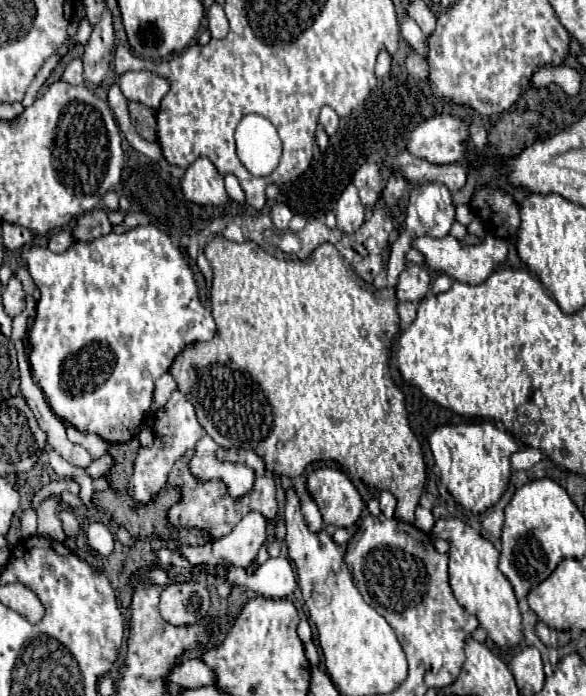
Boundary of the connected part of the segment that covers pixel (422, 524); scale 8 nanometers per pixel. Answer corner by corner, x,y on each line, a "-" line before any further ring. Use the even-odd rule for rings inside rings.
417,508
415,510
415,522
413,522
417,528
421,528
423,532
429,532
431,528
433,528
433,524
435,524
435,518
433,518
433,514
431,514
431,510
425,510
425,508

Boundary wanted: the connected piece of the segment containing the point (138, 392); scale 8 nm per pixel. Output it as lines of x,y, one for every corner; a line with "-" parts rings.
137,226
129,232
123,234
113,234
109,232
109,236
101,236
89,244
85,242
75,242
67,252
63,254
53,254
49,248
43,246
33,246
29,250
23,250
19,254
21,264
27,266
35,286
41,292
41,298
37,300
37,314
33,320
33,326
29,328
29,336
27,336
27,344
29,344
29,364
31,364
31,372
33,372
33,380
39,386
45,386
45,398
51,406
51,410
63,418
67,424
75,426
81,434
97,434
99,438
103,438
105,442
129,442
141,428
141,422
145,418
145,414
151,408
151,400
153,400
153,388
155,388
155,380
169,370
169,366
173,364
175,356
179,352
185,350
185,346
195,344
195,342
207,342
215,336
215,322
213,316
203,308
203,304
199,302
197,296
197,286
195,286
195,278
193,272
189,268
189,264
185,262
185,258
181,256
181,252
177,250
177,246
173,246
171,238
161,232
155,226

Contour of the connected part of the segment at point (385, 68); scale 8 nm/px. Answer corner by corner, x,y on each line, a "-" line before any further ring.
381,52
377,56
377,64
375,64
375,76
377,76
377,80
381,80
389,72
389,66
391,66
391,56
387,52

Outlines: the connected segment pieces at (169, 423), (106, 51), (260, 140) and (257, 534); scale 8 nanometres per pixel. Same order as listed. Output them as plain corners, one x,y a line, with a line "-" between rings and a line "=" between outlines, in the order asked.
175,390
169,398
169,402
157,410
157,420
159,420
159,428
155,434
155,444
153,448
141,448
137,458
135,458
135,472
131,478
131,494
137,502
147,504
159,490
163,490
167,486
167,474
171,472
173,464
189,450
195,448
197,440
205,434
205,430
201,428
197,416
195,416
195,408
193,404
189,404
189,400
185,400
185,394
181,390
=
105,10
101,22
91,32
91,38
83,54
83,64
85,64
83,80
87,88
91,90
101,88
103,80
109,74
111,56
113,56
111,52
113,52
113,22
111,22
111,12
=
257,114
245,116
235,132
237,154
255,176
269,176
281,158
281,140
269,120
=
249,512
231,534
211,540
205,546
179,546
177,554
191,566
195,564
223,564
223,566
249,566
259,548
267,540
267,522
259,512

